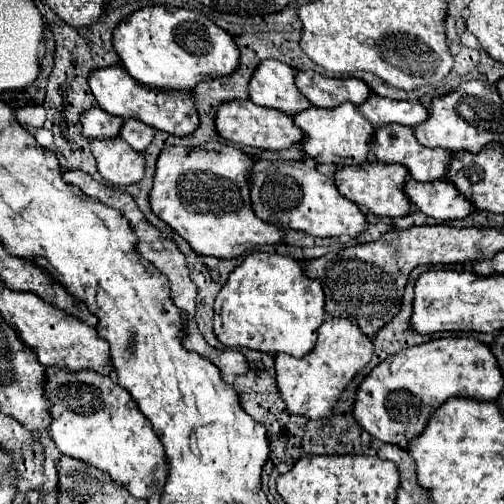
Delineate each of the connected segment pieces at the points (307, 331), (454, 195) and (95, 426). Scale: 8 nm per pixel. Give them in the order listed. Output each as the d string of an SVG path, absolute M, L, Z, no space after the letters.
M253 252L245 256L245 260L229 274L225 286L219 290L217 302L215 302L215 322L213 332L217 340L229 348L251 348L267 354L291 354L291 356L305 356L317 342L317 328L325 320L323 310L325 298L321 282L311 280L303 274L303 268L297 260L289 256L279 254L267 254L267 252Z
M409 178L403 186L403 192L415 210L435 218L437 222L465 218L465 214L473 210L471 202L447 180L417 182Z
M47 366L45 368L45 398L49 402L49 434L61 454L79 458L83 462L89 462L101 470L107 470L111 478L119 484L123 484L135 498L151 498L155 494L163 492L163 482L167 476L163 446L155 432L151 430L151 422L141 414L131 394L121 388L111 376L103 376L93 370L75 370L75 374L67 368L59 366Z

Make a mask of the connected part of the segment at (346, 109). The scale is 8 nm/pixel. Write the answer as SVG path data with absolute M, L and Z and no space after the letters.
M343 102L341 106L337 106L333 110L323 110L323 108L311 106L305 112L295 114L293 122L305 134L301 140L301 148L309 158L321 160L321 164L337 164L337 166L345 166L345 164L357 166L367 160L367 154L369 154L367 144L375 130L351 102Z

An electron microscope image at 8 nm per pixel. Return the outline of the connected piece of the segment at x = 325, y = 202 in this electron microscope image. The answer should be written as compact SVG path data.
M257 160L251 170L251 206L261 220L311 236L347 234L355 238L367 228L365 214L337 190L333 178L319 174L313 166L303 162Z

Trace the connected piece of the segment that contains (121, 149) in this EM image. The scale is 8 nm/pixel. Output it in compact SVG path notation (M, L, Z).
M103 138L91 142L91 152L97 160L97 170L105 182L113 186L131 186L143 178L145 160L125 140Z

